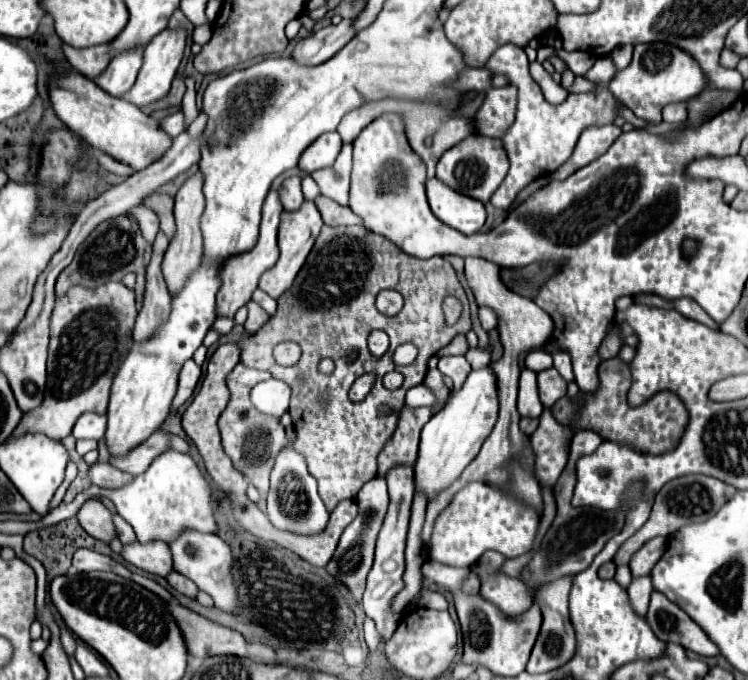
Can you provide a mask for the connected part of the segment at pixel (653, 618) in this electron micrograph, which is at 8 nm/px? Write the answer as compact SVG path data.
M654 591L650 599L650 609L646 619L658 639L666 643L678 643L688 651L702 657L718 655L718 647L708 639L700 625L696 625L680 607L676 607L668 597Z

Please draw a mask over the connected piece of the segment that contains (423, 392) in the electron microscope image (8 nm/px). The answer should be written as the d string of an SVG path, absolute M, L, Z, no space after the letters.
M424 385L410 387L408 393L406 393L406 405L408 407L412 407L412 405L432 405L432 403L434 403L434 395Z

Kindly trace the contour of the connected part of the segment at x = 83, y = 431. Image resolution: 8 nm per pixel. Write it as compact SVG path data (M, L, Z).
M82 413L72 429L76 439L102 439L106 431L106 415L98 413Z

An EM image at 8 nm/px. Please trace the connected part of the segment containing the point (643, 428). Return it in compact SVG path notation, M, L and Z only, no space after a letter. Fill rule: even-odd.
M618 357L614 359L606 359L600 363L598 367L598 377L600 377L600 385L596 391L592 393L584 393L584 391L578 391L576 397L562 397L558 399L554 405L552 405L552 415L558 423L566 425L572 429L572 433L578 433L578 431L584 431L584 429L591 429L600 434L602 439L608 439L608 441L616 441L616 443L624 443L624 445L630 445L634 447L636 451L642 451L642 453L648 453L648 455L660 455L660 453L666 453L666 451L672 451L672 447L676 447L682 439L682 433L684 433L684 427L688 425L688 411L686 411L686 405L682 403L682 399L678 397L674 392L664 390L658 392L651 397L644 405L640 407L630 407L628 403L628 389L630 389L630 369L624 361L620 361Z

